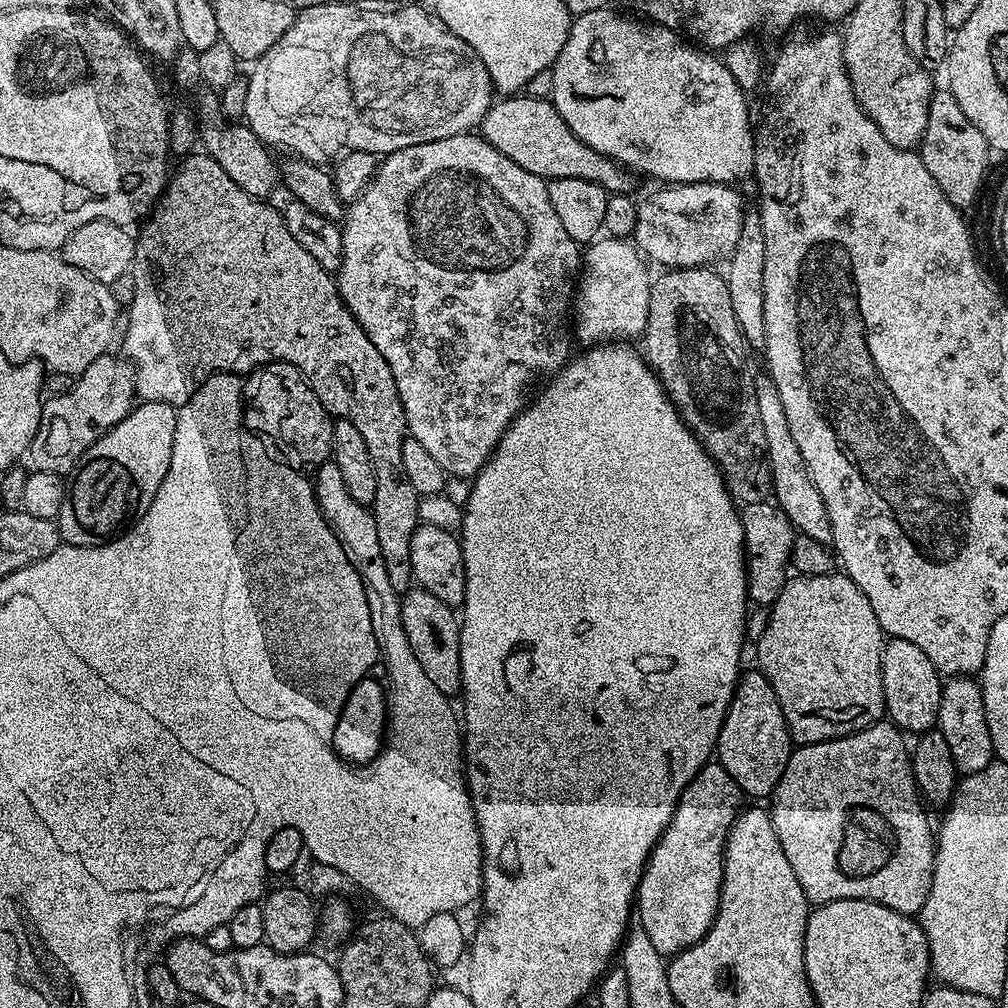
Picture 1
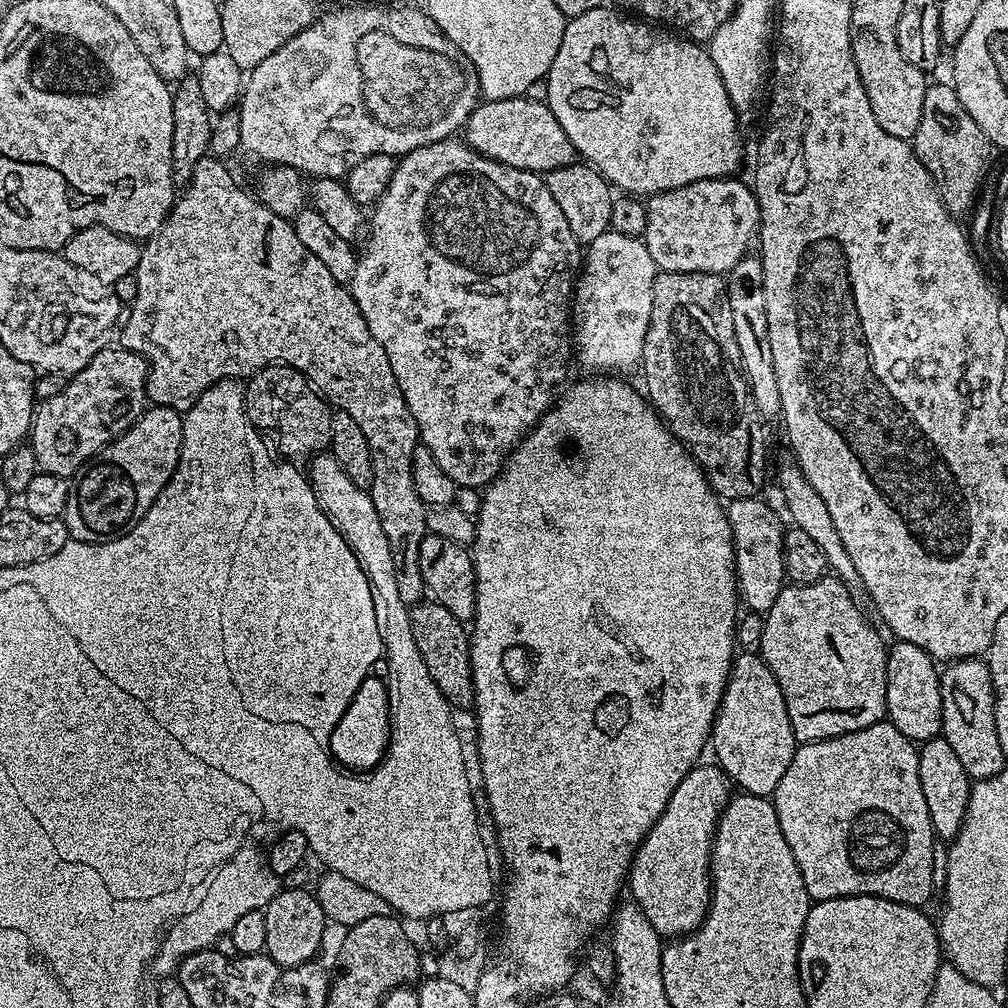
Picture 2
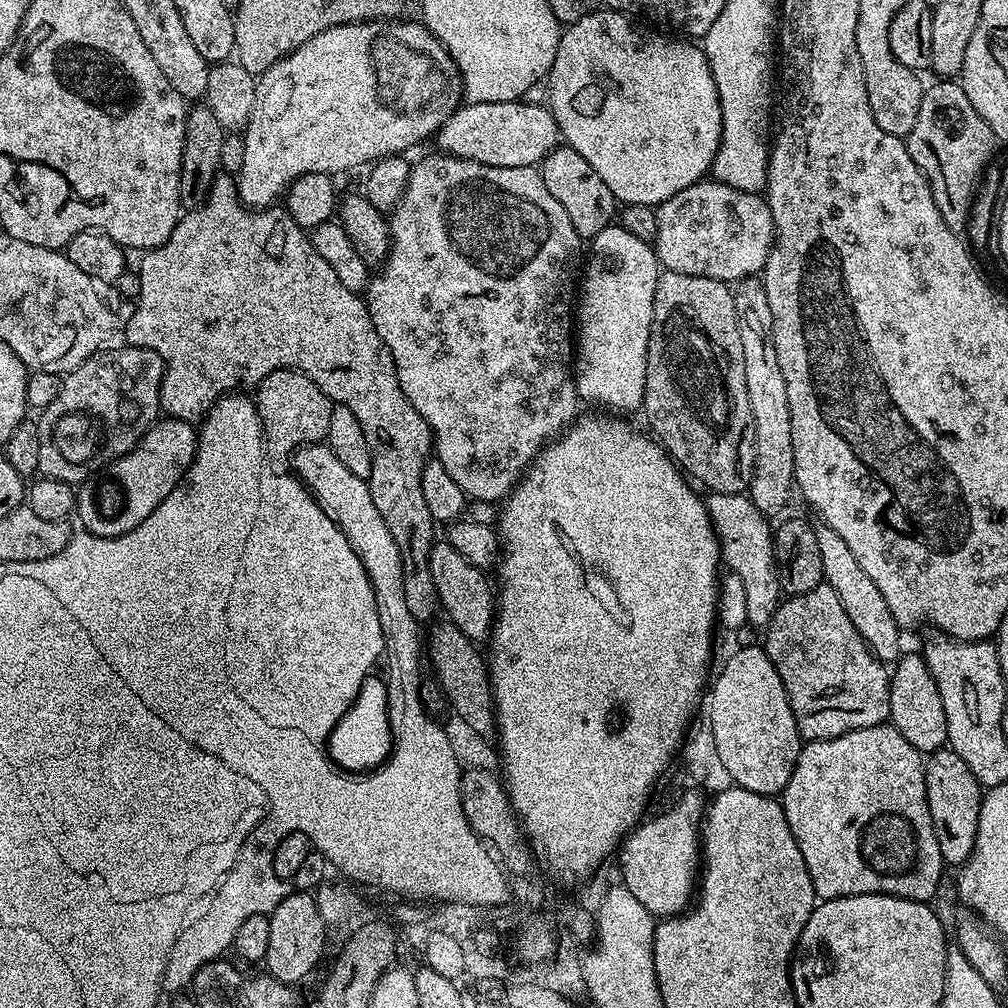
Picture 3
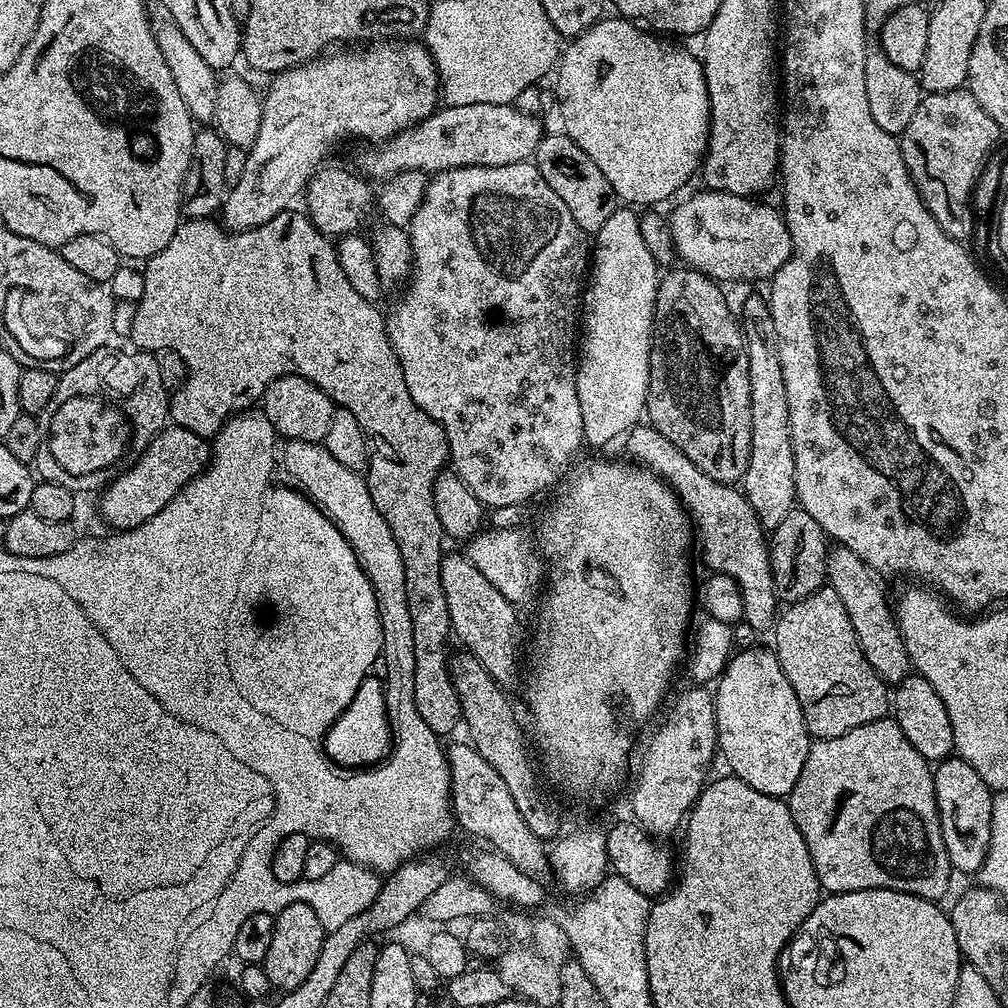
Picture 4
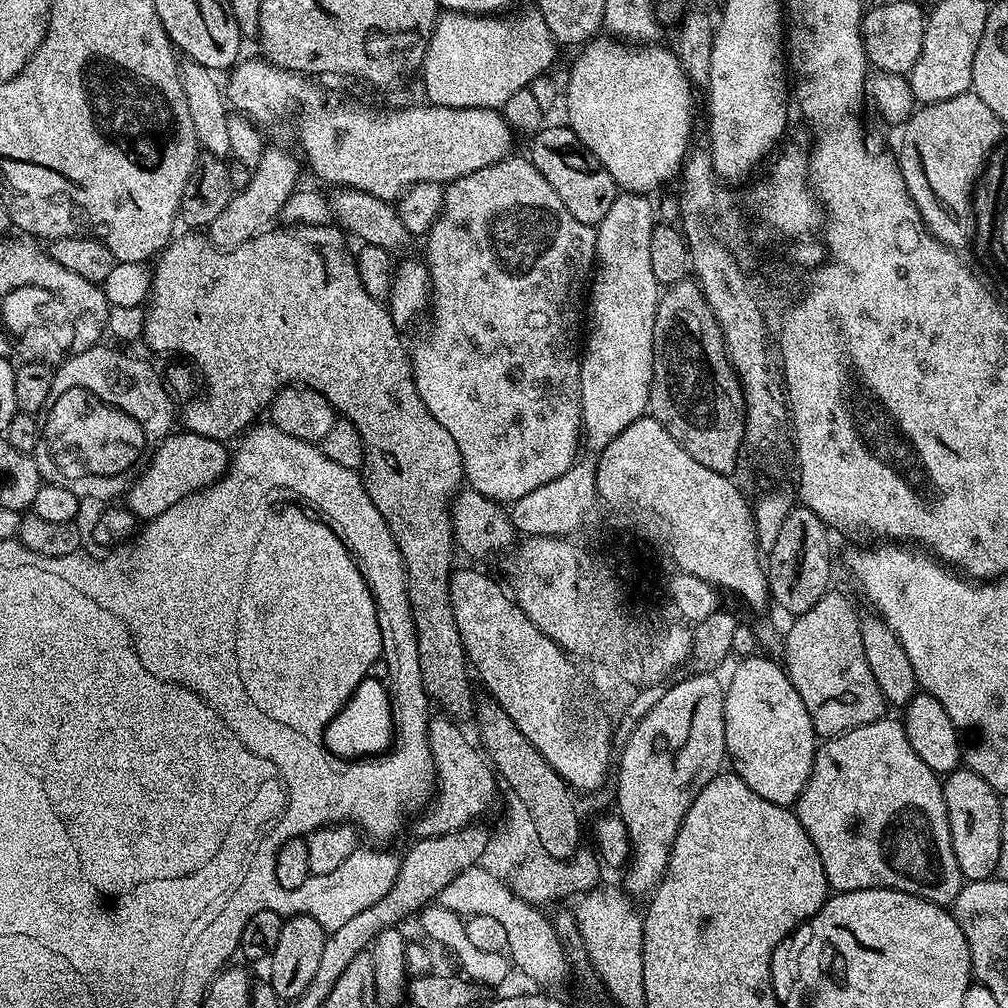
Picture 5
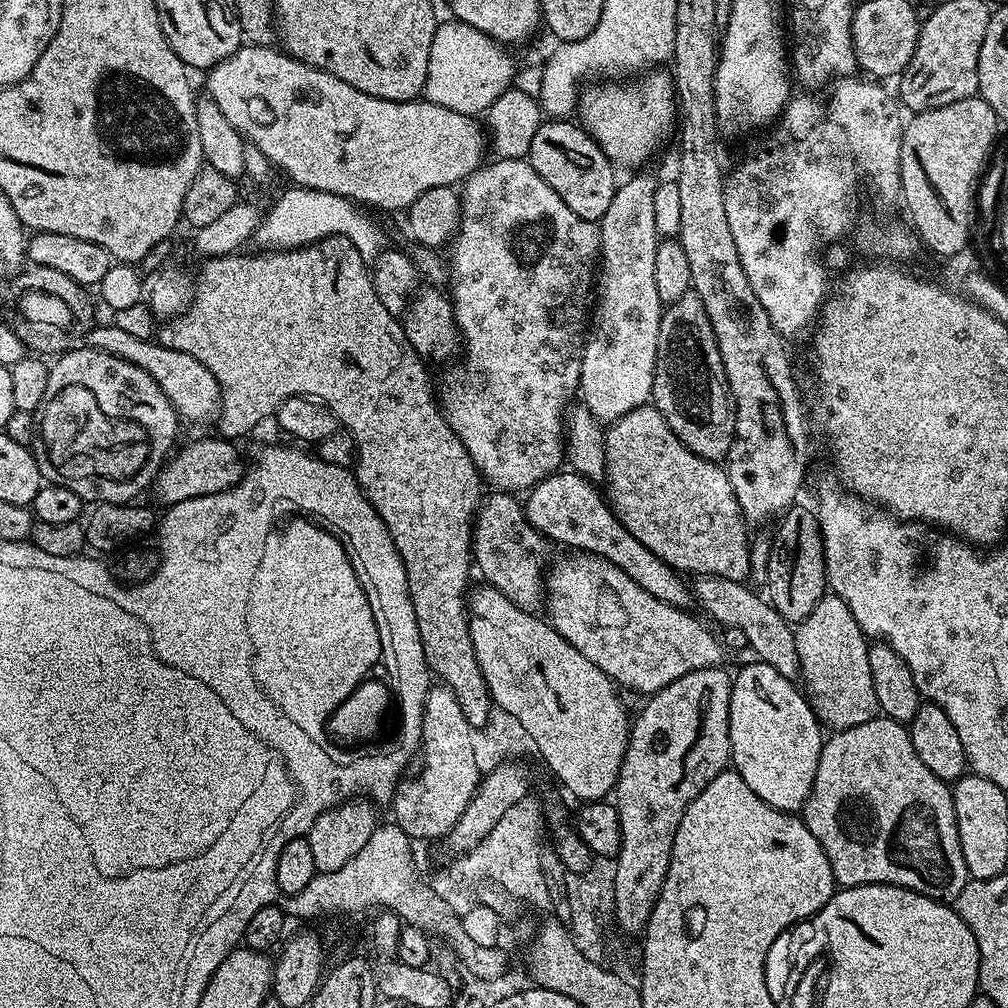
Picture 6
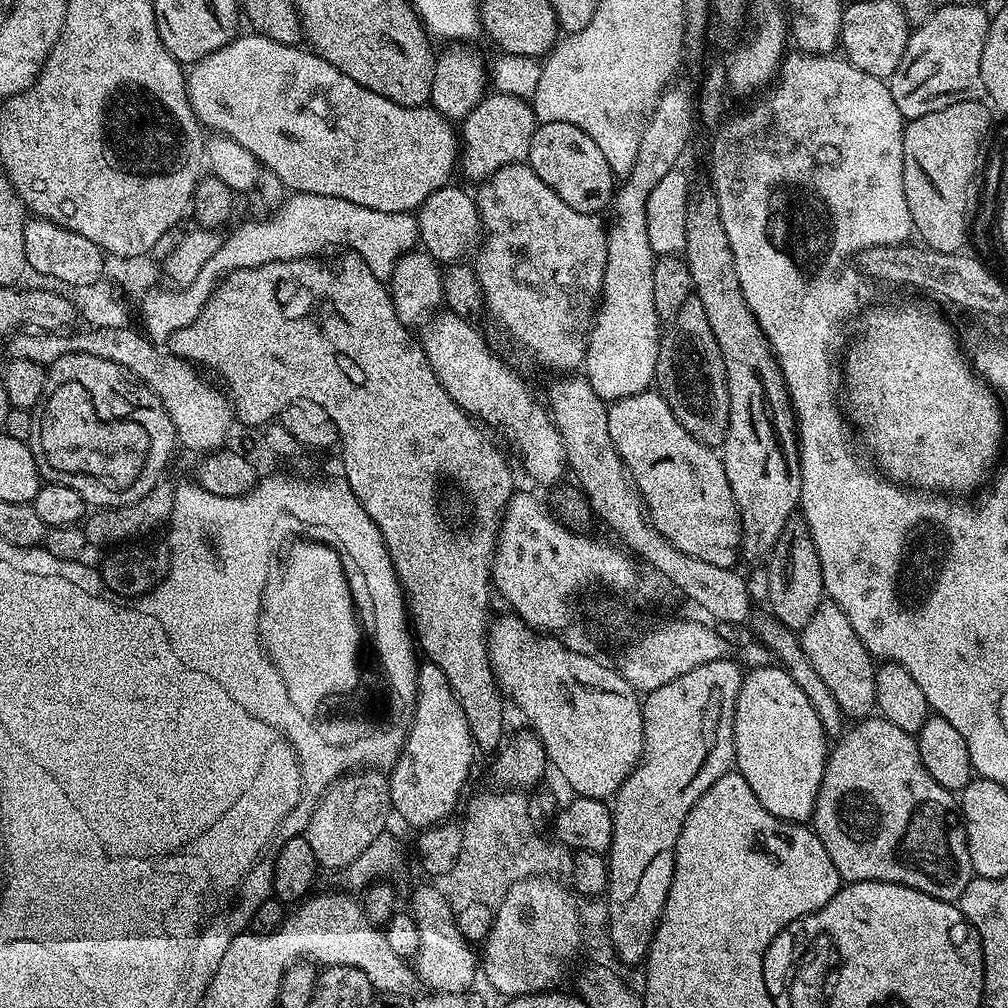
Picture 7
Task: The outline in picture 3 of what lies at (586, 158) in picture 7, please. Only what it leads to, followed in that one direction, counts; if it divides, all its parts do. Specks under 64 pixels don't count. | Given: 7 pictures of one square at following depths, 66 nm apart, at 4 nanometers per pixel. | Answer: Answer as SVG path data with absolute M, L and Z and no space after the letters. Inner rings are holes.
M557 146L545 160L540 161L538 171L542 182L546 182L546 190L554 194L554 199L562 206L562 210L566 210L570 222L574 222L574 230L581 241L591 241L593 236L613 223L618 212L618 202L614 194L610 194L606 182L602 182L601 176L594 171L594 166L590 166L582 154L567 146Z

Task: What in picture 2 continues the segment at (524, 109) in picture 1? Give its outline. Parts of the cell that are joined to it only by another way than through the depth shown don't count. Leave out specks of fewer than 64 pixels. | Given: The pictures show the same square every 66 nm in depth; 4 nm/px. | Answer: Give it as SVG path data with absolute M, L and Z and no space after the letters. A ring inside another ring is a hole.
M527 95L477 104L464 123L462 136L478 154L527 172L547 174L574 160L572 143L566 138L566 130L558 126L558 118L554 118L545 101L529 100Z

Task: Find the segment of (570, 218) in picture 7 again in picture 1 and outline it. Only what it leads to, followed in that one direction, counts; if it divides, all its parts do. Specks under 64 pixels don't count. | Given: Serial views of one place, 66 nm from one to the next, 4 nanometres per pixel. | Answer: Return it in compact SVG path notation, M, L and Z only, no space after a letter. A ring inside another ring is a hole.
M471 131L418 146L406 146L397 152L387 153L379 161L372 181L364 187L364 193L347 205L340 238L342 258L334 276L336 289L362 330L366 330L370 342L378 346L378 354L386 358L390 374L394 374L408 423L407 435L417 440L448 476L474 478L492 456L504 431L512 425L512 419L526 406L524 391L528 384L534 383L539 376L551 377L570 359L570 301L574 296L574 277L582 256L576 241L566 234L558 214L554 214L554 206L550 206L546 181L541 176L530 174L530 170L522 170L518 162L510 162L506 154L494 150L483 136Z

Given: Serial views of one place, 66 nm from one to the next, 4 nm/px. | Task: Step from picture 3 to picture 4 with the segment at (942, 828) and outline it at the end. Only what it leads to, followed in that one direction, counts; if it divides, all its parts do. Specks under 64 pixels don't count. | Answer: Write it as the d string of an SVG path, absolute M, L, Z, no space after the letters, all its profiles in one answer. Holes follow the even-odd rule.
M953 754L947 760L939 761L932 768L934 798L938 806L938 822L942 826L942 842L946 842L946 858L950 858L953 873L979 873L986 862L992 829L993 791L978 778L974 766L970 766Z

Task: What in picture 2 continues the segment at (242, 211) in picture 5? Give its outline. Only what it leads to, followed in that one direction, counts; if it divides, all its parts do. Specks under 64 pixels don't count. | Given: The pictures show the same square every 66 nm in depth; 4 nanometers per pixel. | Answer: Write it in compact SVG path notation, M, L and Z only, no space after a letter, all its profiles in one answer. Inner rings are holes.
M340 8L337 12L317 15L310 26L306 26L297 36L290 38L270 58L258 62L256 68L247 73L243 93L238 101L241 116L241 144L244 152L257 156L268 166L285 164L296 168L302 174L312 178L344 178L351 172L356 161L370 154L390 154L394 157L405 156L419 148L430 146L439 140L455 137L470 118L470 114L481 103L480 83L476 67L442 34L442 30L428 17L427 11L416 8Z

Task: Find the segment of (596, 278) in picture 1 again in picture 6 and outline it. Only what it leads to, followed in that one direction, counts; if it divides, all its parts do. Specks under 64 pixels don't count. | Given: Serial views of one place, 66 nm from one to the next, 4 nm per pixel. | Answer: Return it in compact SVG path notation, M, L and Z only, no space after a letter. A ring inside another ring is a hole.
M643 172L629 175L632 177L617 187L610 210L598 221L598 279L594 284L594 315L584 346L579 395L583 405L601 422L615 422L652 399L662 311L654 280L658 243L654 198L658 177L652 172Z

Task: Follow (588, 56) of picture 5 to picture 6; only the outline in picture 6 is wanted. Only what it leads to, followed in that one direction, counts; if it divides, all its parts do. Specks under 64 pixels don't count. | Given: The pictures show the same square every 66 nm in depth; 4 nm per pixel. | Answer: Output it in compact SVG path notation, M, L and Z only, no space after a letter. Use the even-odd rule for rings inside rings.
M648 70L639 77L639 80L640 84L632 84L629 86L629 88L596 88L593 90L593 92L585 91L578 101L578 120L579 123L582 125L584 131L591 134L592 139L596 141L596 145L605 152L609 160L612 161L613 165L621 166L620 164L625 164L626 167L632 168L628 170L636 170L639 169L641 166L644 166L639 166L639 164L646 163L647 160L655 154L656 147L658 147L660 144L660 139L662 139L663 136L666 135L668 132L668 127L670 127L671 124L673 127L673 125L675 125L678 120L678 101L676 99L676 85L673 81L671 71Z

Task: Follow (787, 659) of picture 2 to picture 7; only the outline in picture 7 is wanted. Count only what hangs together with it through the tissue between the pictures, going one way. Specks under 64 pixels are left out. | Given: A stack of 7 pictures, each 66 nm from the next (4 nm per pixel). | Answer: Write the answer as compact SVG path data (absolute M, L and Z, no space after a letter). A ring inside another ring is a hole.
M825 598L814 610L810 622L799 633L802 650L806 650L806 658L810 658L810 666L822 678L830 694L842 706L845 717L864 718L876 708L875 674L877 665L869 656L866 646L854 634L854 626L850 626L850 618L842 614L842 610L833 601Z

